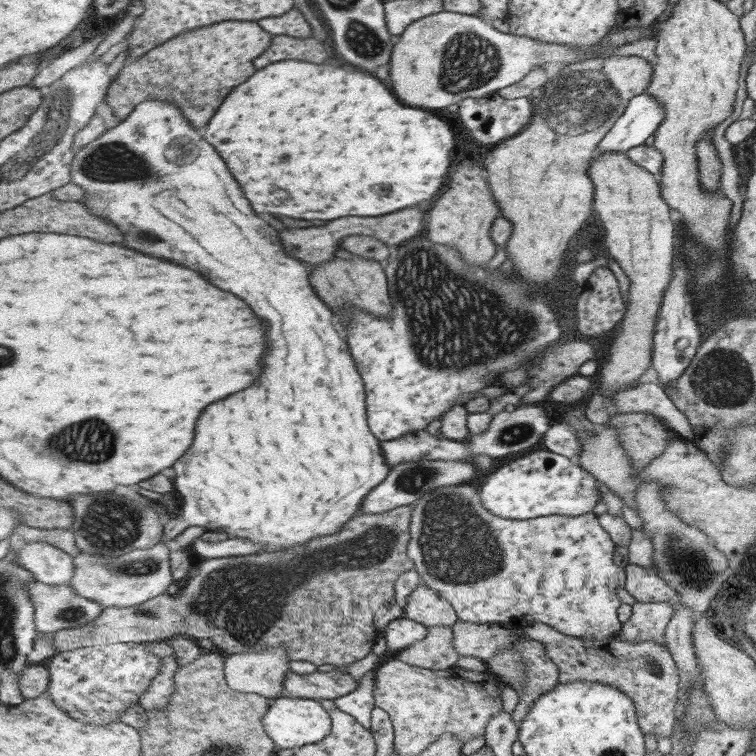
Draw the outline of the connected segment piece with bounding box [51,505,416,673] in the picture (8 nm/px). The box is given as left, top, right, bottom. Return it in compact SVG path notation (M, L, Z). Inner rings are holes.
M414 505L399 506L385 513L363 513L353 518L351 522L347 524L347 530L343 530L343 534L335 534L331 538L319 538L319 542L311 542L311 546L307 548L299 548L299 550L289 550L289 552L273 552L269 551L267 554L255 553L253 556L231 556L227 558L205 558L201 562L197 569L197 574L193 578L189 579L189 582L182 588L179 596L171 596L171 594L165 593L161 596L152 598L150 601L143 602L137 606L131 606L129 608L123 606L106 608L105 611L101 612L99 617L93 619L91 623L83 625L83 627L74 629L61 629L53 633L51 641L55 643L57 652L70 651L78 648L87 647L95 644L113 644L113 643L144 643L144 642L159 642L160 640L166 641L168 638L175 637L177 635L187 635L195 640L201 640L201 638L209 638L213 644L214 649L221 649L229 654L237 653L252 653L252 652L263 652L265 649L271 647L279 647L279 645L285 645L289 649L289 657L293 661L309 661L317 665L320 664L332 664L334 670L346 671L348 664L353 664L357 660L363 660L373 644L375 639L378 637L377 630L375 627L375 610L383 608L383 606L389 606L393 603L395 598L395 583L399 580L401 574L415 568L415 562L411 559L408 552L409 542L411 542L411 526L414 514Z

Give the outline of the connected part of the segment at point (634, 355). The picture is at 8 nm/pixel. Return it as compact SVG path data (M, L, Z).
M605 152L591 162L591 180L595 181L595 212L606 231L604 245L630 280L626 316L615 330L607 359L602 363L598 392L619 395L633 389L639 378L651 368L654 336L665 293L672 284L673 222L671 208L662 197L657 178L647 168L635 164L627 152Z

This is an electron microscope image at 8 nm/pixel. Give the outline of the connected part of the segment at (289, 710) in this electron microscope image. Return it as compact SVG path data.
M279 697L272 700L263 717L263 726L279 749L296 750L323 741L332 732L333 720L329 711L315 699Z

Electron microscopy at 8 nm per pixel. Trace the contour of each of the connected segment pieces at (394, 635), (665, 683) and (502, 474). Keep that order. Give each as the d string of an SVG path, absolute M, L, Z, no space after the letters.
M405 616L391 621L385 628L386 650L397 654L425 639L429 627Z
M532 623L525 626L527 639L535 639L543 642L547 656L559 664L560 682L571 683L571 681L597 681L607 683L614 687L619 687L625 691L629 697L633 697L633 703L637 707L639 724L646 734L663 735L670 739L673 727L676 723L677 704L678 704L678 675L676 674L675 664L671 658L671 651L667 646L657 643L657 641L633 641L621 639L619 636L607 637L607 639L587 639L587 637L577 637L563 634L556 628L543 623Z
M546 450L523 454L491 474L479 486L483 506L501 518L527 520L549 514L583 515L591 513L601 500L599 480L577 461Z

